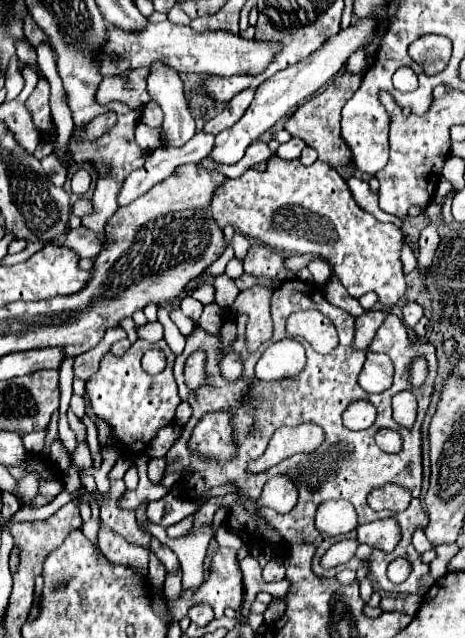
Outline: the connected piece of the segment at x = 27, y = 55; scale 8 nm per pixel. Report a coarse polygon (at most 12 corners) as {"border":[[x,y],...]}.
{"border":[[25,40],[17,42],[17,58],[35,64],[35,50]]}

